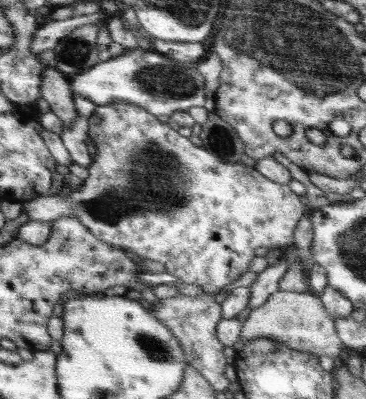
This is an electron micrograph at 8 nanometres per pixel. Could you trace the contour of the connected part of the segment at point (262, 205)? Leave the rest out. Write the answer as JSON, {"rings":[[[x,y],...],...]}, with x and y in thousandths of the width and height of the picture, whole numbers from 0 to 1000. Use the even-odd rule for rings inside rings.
{"rings":[[[273,263],[238,303],[240,338],[265,371],[254,409],[238,419],[243,444],[221,471],[189,474],[189,486],[164,479],[63,509],[60,531],[79,541],[79,556],[145,559],[172,541],[205,541],[270,604],[429,654],[500,707],[590,729],[680,679],[702,622],[798,612],[814,554],[842,536],[839,516],[784,461],[738,454],[658,406],[609,409],[377,263]]]}

